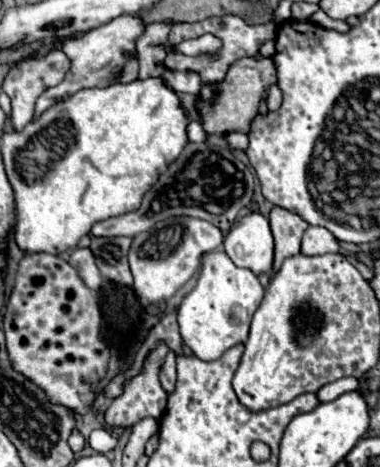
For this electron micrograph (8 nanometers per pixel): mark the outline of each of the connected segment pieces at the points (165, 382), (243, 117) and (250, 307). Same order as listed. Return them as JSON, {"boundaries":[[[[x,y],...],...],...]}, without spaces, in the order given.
{"boundaries":[[[[169,353],[169,355],[165,357],[163,367],[161,367],[161,371],[159,371],[159,379],[161,379],[163,389],[165,389],[167,393],[171,393],[173,387],[175,387],[175,355],[173,355],[173,353]]],[[[273,57],[261,59],[239,59],[235,67],[227,73],[227,79],[221,83],[219,95],[211,91],[211,87],[203,85],[201,91],[201,113],[203,113],[203,127],[209,135],[223,135],[227,131],[249,131],[253,117],[259,111],[259,103],[267,99],[267,89],[277,85],[277,65]]],[[[209,251],[201,257],[201,269],[195,287],[183,297],[177,309],[177,321],[183,343],[191,347],[195,357],[203,361],[219,359],[227,349],[237,343],[245,343],[249,335],[249,323],[265,289],[251,269],[237,267],[225,251]]]]}

